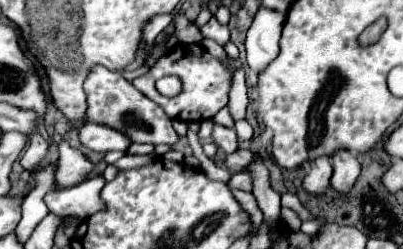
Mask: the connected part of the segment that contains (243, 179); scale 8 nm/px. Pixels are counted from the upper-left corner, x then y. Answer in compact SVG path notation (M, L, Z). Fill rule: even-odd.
M238 172L232 176L228 186L234 186L234 188L244 190L244 192L252 192L252 176L248 176L248 172Z

